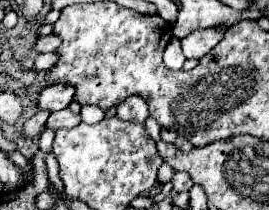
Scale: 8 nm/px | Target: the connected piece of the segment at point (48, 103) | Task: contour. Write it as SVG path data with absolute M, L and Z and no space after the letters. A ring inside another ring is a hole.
M68 84L48 86L38 96L38 110L58 112L58 110L66 108L72 102L72 96L74 96L74 88L68 86Z

